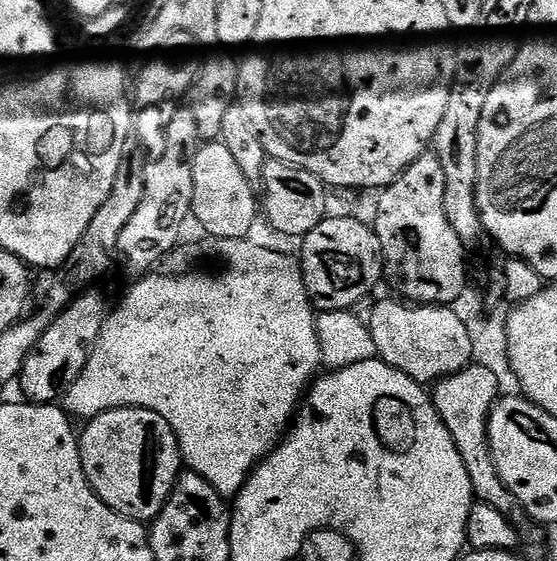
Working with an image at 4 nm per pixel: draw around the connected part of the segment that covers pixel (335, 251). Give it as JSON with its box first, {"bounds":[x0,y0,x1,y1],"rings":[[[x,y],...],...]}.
{"bounds":[299,217,385,311],"rings":[[[326,217],[300,243],[299,265],[305,287],[318,311],[352,311],[377,285],[385,274],[385,260],[381,256],[381,241],[376,229],[357,218]]]}

